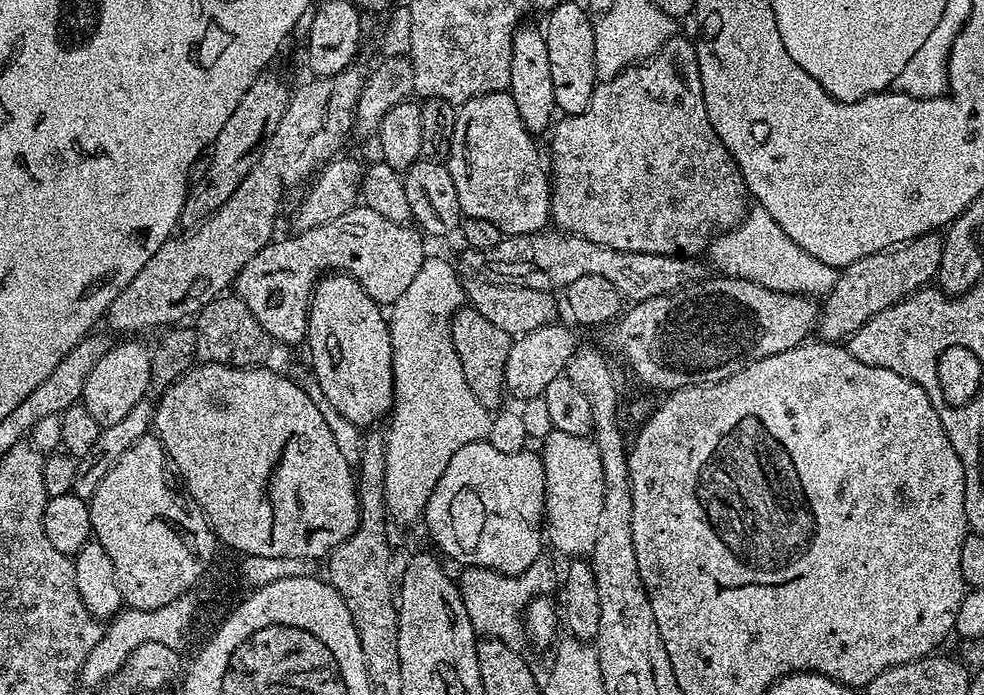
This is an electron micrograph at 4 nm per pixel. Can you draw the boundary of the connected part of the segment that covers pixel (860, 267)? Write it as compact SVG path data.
M939 231L927 232L909 240L907 244L898 244L884 252L875 252L858 258L850 266L840 269L838 282L834 290L823 297L818 308L815 331L820 332L819 339L824 342L844 342L852 336L874 314L892 308L900 300L905 300L931 285L937 279L942 262L944 237Z

